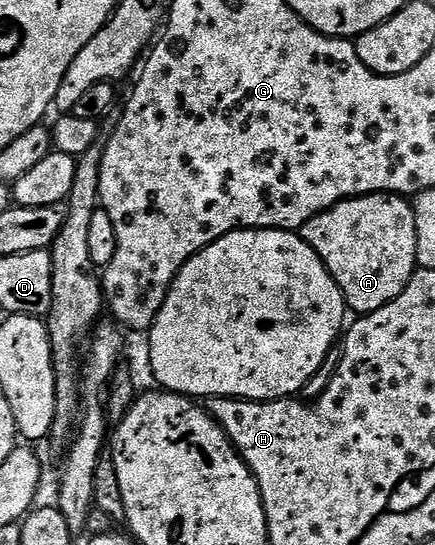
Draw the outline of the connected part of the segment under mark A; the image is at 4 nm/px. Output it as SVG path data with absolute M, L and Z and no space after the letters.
M369 193L367 197L351 197L348 201L342 201L334 205L328 211L308 219L308 223L302 226L300 235L320 255L324 267L332 275L332 279L340 287L340 291L346 300L347 310L355 314L365 315L380 311L396 295L408 287L408 283L414 278L418 264L418 228L416 227L416 215L414 206L405 196L397 193Z

